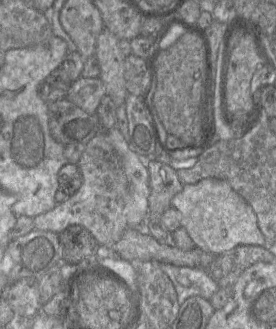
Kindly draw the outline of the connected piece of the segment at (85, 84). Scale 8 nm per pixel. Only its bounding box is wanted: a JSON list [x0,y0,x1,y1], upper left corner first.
[65,77,105,114]

